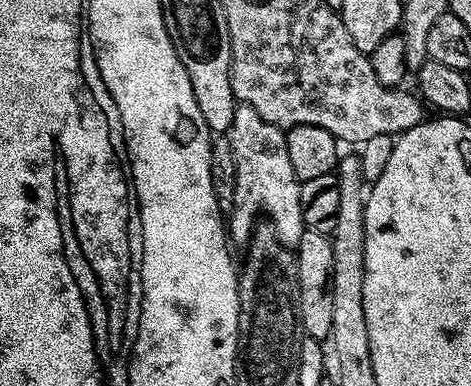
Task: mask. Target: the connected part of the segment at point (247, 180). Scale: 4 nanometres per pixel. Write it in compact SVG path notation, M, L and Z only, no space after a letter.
M239 104L232 116L228 137L236 162L234 206L228 213L229 241L235 247L245 247L256 229L257 218L267 214L270 217L267 218L269 225L273 226L280 241L285 246L297 247L304 229L300 204L302 188L296 172L292 172L286 130L276 124L268 124L268 120L264 120L256 108Z

